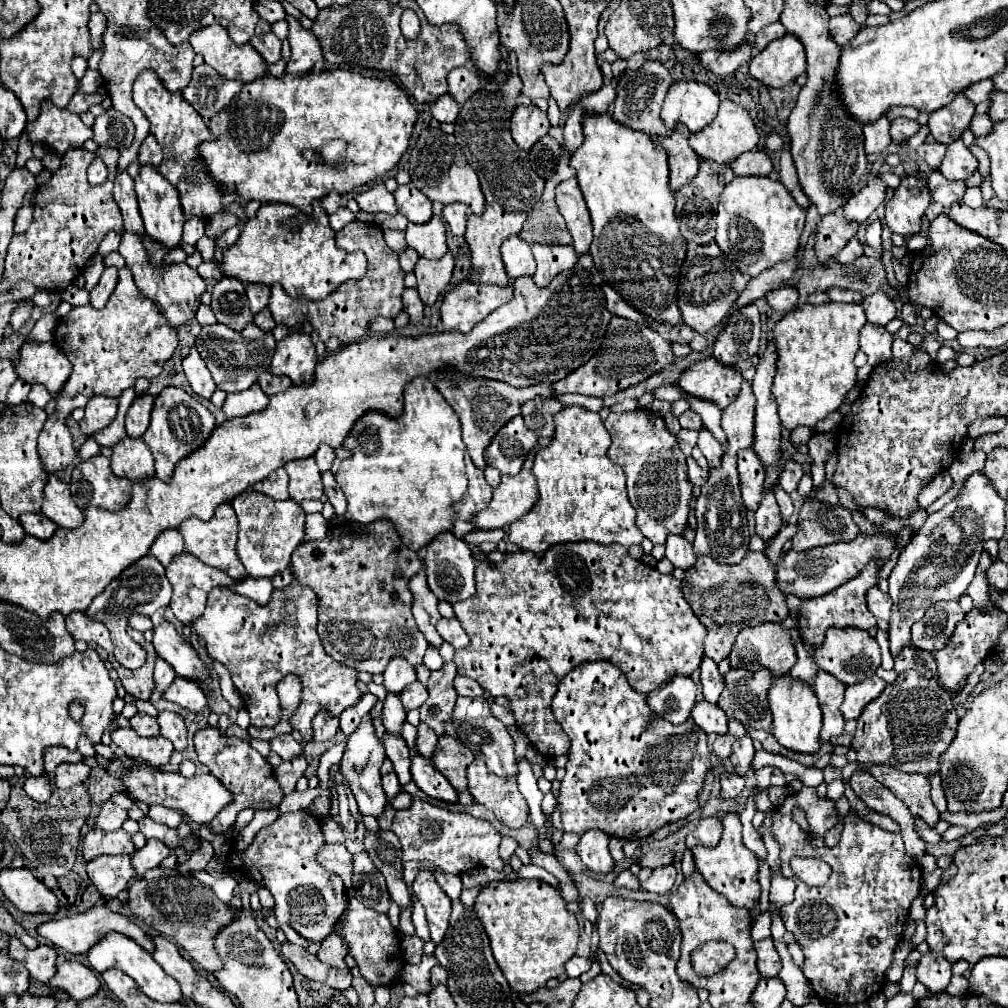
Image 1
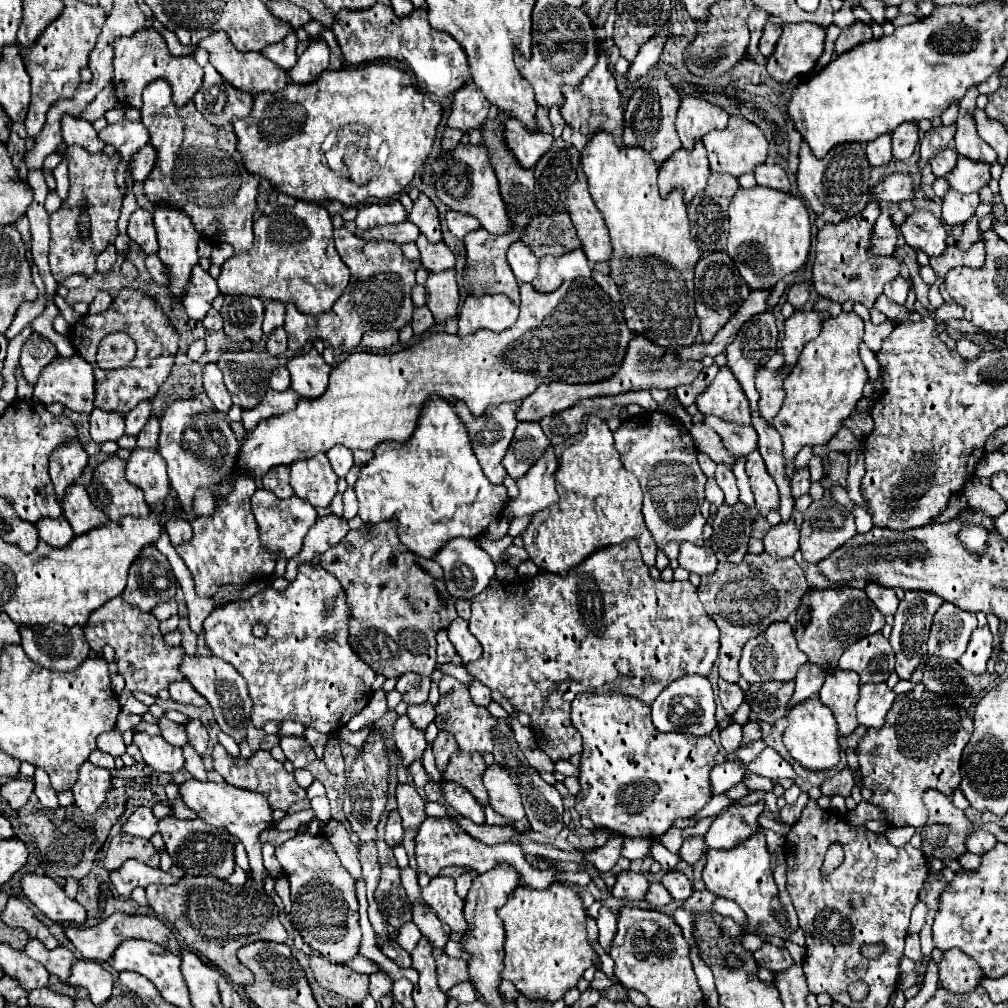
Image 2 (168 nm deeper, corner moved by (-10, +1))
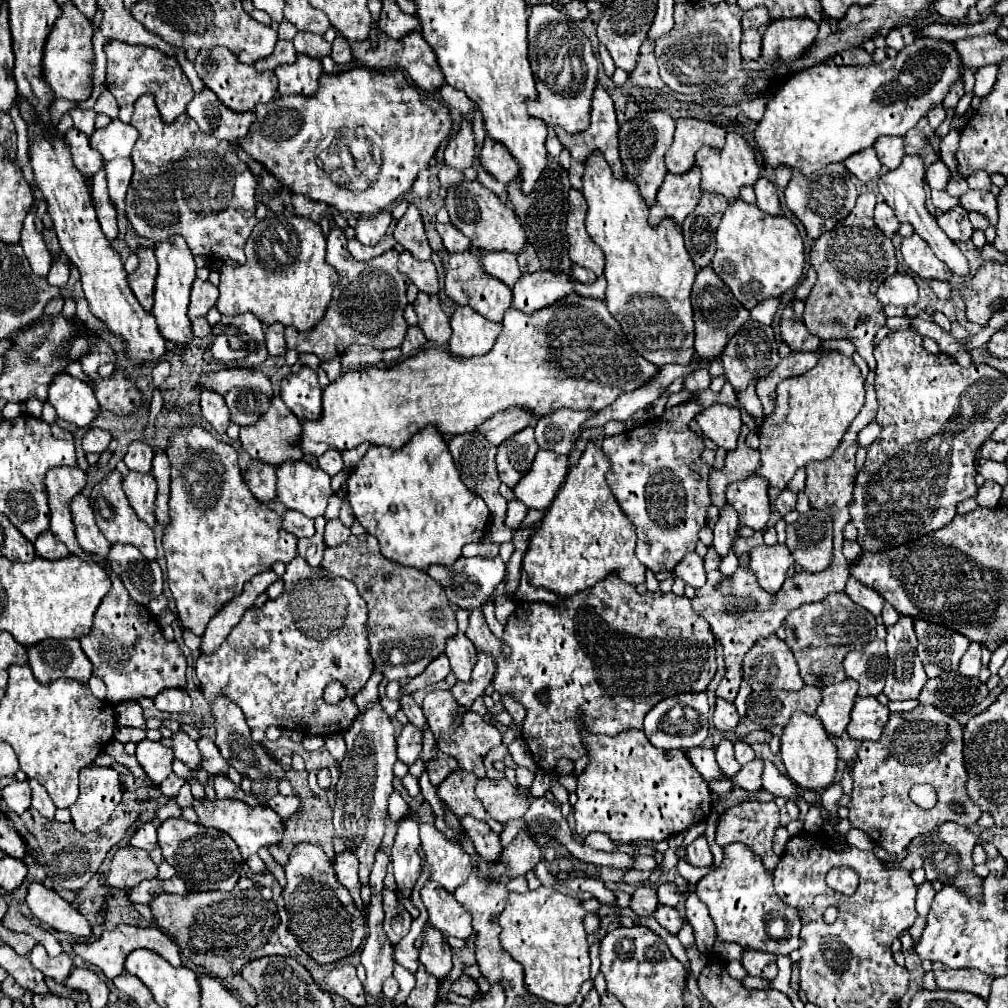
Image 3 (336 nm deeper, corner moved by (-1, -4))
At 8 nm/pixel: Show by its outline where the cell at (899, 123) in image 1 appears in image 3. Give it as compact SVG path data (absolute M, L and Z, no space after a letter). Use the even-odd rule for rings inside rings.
M880 137L874 143L876 155L886 169L896 169L904 157L904 139L902 137Z

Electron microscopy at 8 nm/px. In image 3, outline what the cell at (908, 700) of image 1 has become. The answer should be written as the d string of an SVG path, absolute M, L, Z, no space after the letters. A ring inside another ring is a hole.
M918 705L910 713L890 713L890 721L878 741L864 741L858 749L858 757L852 769L852 781L854 789L850 793L850 823L858 829L862 829L878 847L886 849L892 857L900 857L904 849L910 845L910 841L918 835L930 835L936 827L940 827L946 821L954 821L958 825L964 825L972 829L976 821L982 815L982 809L970 799L966 791L968 773L964 767L964 753L962 753L962 727L956 719L948 717L940 709L932 705ZM916 783L928 783L938 793L938 803L934 809L922 809L916 803L910 801L908 793ZM958 801L966 805L966 813L958 815L950 809L950 805Z

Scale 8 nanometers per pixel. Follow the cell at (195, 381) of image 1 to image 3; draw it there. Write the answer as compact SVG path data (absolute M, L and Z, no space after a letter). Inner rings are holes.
M200 393L200 409L202 417L216 429L216 433L224 435L230 423L230 411L226 407L226 401L218 393Z

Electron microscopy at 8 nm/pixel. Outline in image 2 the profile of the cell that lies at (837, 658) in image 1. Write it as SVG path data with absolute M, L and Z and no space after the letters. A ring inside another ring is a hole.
M881 632L857 640L839 658L839 668L857 672L861 676L861 684L887 682L893 672L893 664L895 658L889 640Z

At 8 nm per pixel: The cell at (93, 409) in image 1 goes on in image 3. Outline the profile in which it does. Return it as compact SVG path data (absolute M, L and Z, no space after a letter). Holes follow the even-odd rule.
M90 427L86 433L84 433L84 439L82 439L82 449L84 453L104 453L108 449L108 443L110 443L112 435L104 429L96 429L96 427Z

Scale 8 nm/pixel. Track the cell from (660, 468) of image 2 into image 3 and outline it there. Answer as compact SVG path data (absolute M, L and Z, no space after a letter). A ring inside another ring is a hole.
M696 401L670 407L662 417L606 437L602 443L610 459L608 487L636 529L636 557L652 573L672 571L686 553L696 549L698 531L706 525L706 511L712 505L708 491L712 467L702 461L704 439L690 429L690 421L702 409Z

